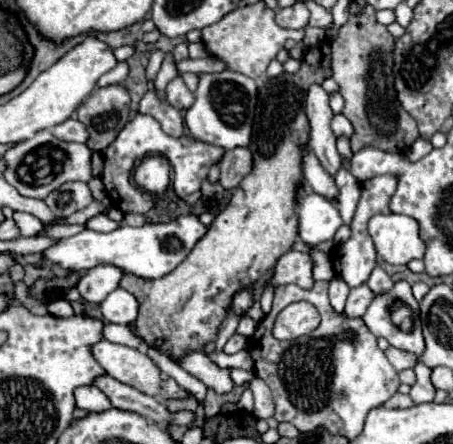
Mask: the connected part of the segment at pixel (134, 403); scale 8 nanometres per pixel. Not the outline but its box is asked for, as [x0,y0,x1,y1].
[92,374,192,426]

